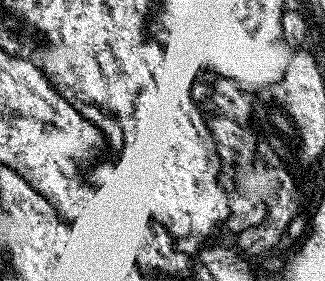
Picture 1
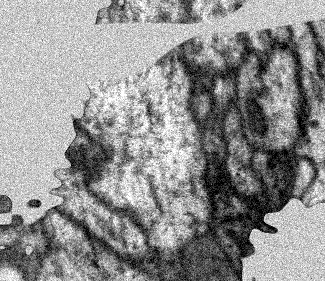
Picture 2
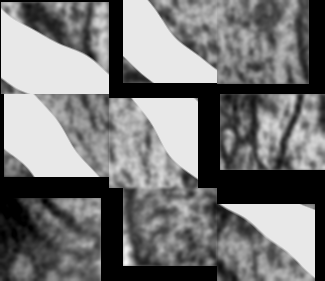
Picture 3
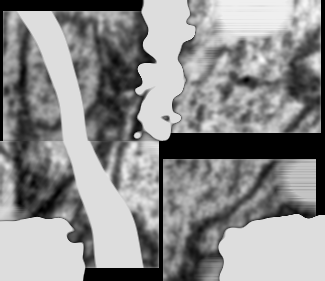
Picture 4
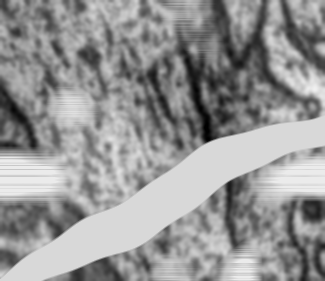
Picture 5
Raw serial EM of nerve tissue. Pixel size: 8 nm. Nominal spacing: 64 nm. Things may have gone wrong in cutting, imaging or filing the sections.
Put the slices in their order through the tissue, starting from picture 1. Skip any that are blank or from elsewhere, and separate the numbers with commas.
1, 2, 4, 3, 5

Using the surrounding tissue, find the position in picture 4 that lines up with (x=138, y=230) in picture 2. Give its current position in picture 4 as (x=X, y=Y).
(x=193, y=237)

